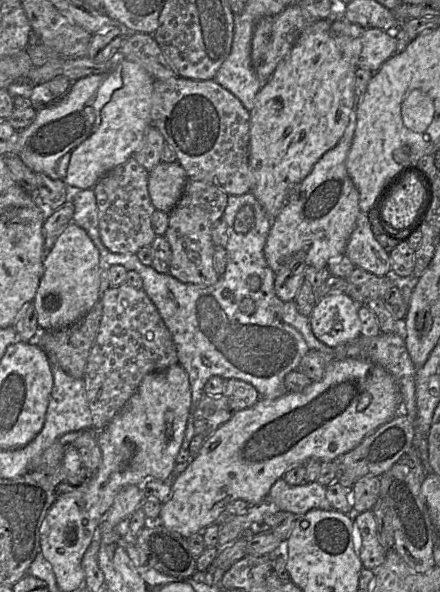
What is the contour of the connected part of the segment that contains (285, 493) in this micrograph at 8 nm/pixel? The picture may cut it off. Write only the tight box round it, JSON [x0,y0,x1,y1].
[268,478,331,516]

